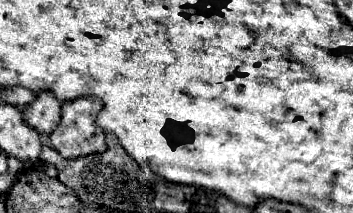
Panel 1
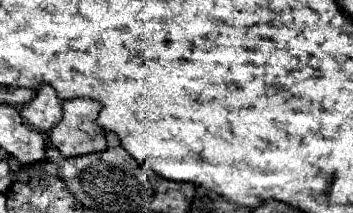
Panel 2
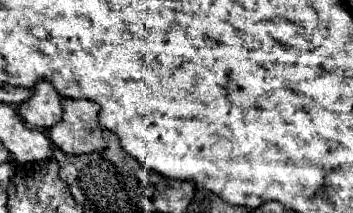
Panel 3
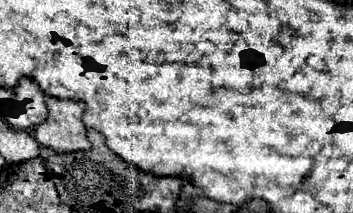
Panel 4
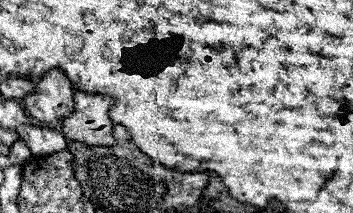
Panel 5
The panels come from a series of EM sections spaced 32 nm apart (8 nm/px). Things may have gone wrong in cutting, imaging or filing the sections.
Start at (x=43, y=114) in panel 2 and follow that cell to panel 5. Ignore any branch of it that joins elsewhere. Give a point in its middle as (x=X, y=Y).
(x=53, y=98)

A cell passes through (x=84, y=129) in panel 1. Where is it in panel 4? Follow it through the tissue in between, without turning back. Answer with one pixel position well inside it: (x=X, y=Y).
(x=63, y=132)

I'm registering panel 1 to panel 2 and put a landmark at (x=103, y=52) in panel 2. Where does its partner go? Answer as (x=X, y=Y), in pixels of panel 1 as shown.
(x=103, y=52)

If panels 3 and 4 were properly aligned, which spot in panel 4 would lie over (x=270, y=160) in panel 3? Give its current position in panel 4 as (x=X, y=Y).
(x=256, y=157)

